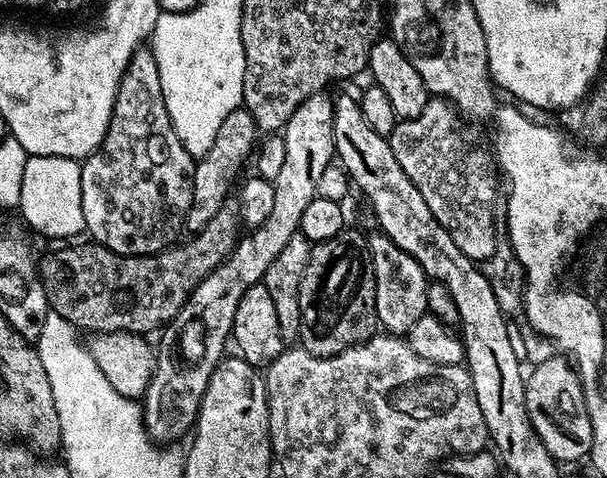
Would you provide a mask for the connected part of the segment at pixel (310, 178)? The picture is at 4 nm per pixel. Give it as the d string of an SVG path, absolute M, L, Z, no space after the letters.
M321 91L310 95L283 127L286 159L282 162L282 171L278 171L278 179L271 181L274 207L270 216L255 226L249 237L244 235L237 240L232 254L192 288L178 315L163 326L159 334L160 349L158 345L154 353L156 366L152 368L152 378L142 398L145 429L156 443L174 443L170 441L178 440L195 426L202 395L213 371L225 356L224 348L227 345L229 348L234 315L238 311L238 303L242 303L242 295L246 295L250 287L263 282L266 267L274 263L282 247L286 247L290 235L300 232L302 215L307 205L317 197L322 171L333 164L336 155L332 114L334 101L326 94Z

